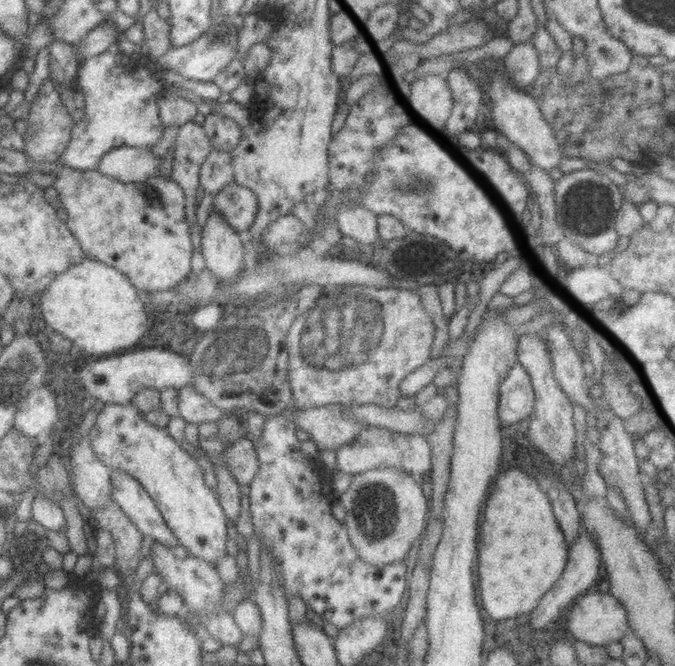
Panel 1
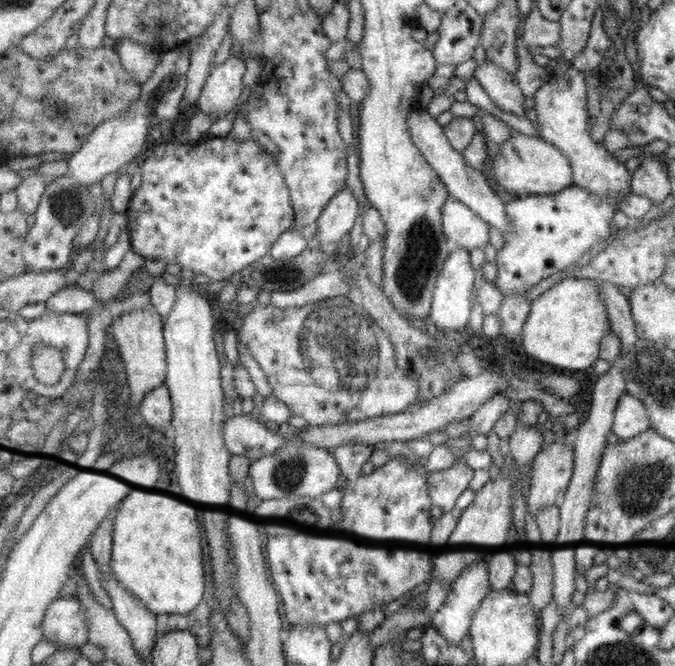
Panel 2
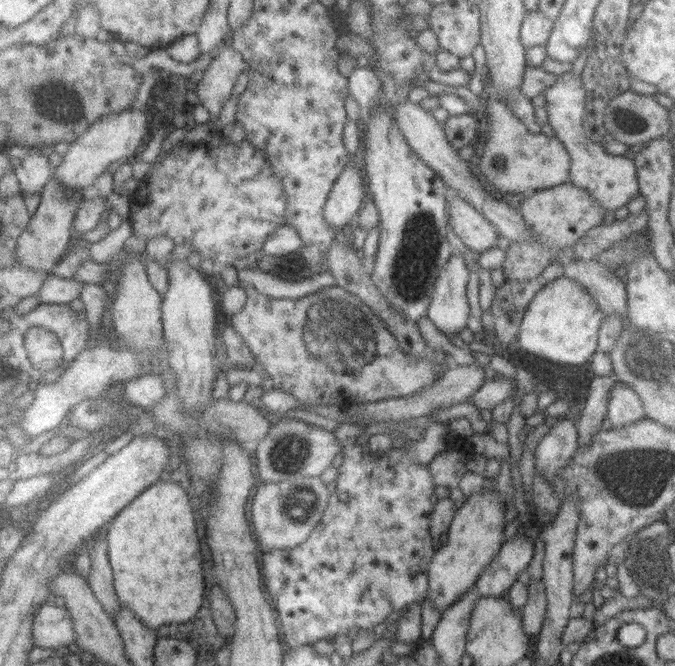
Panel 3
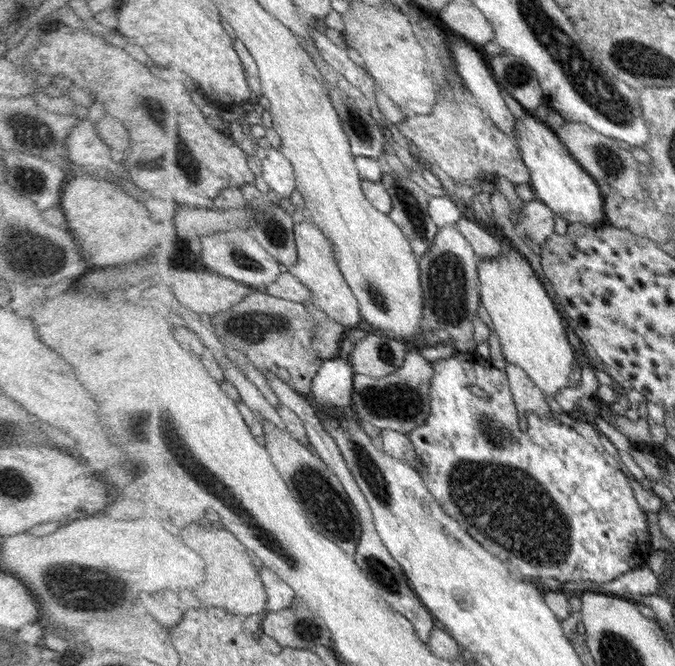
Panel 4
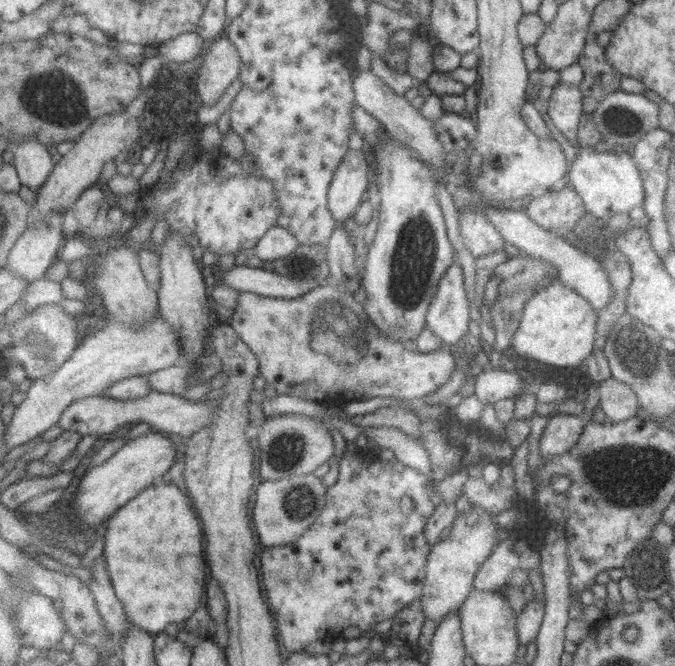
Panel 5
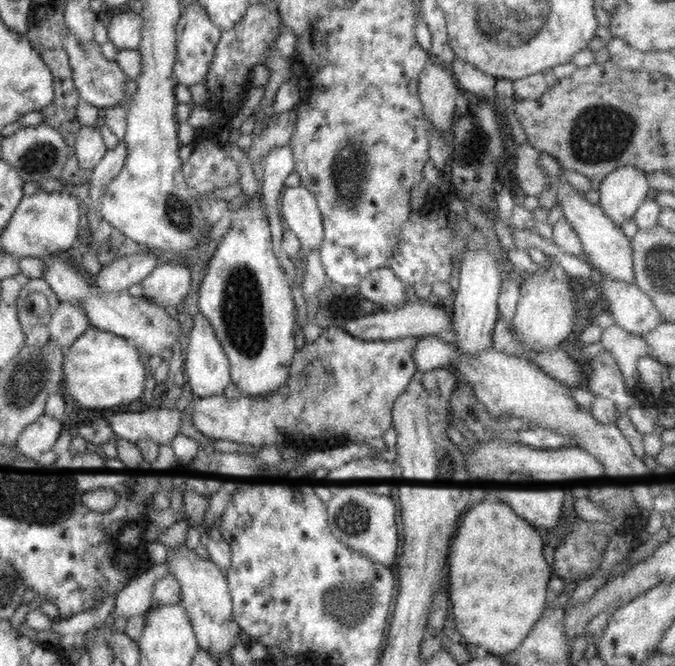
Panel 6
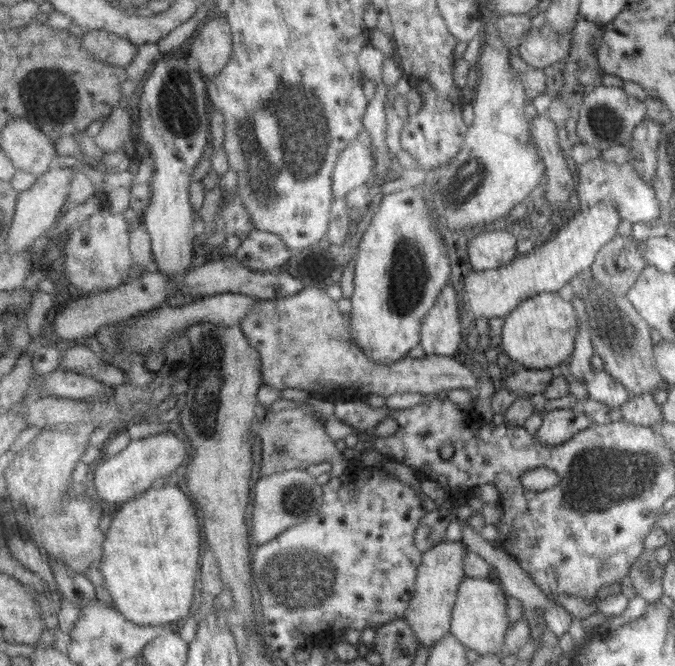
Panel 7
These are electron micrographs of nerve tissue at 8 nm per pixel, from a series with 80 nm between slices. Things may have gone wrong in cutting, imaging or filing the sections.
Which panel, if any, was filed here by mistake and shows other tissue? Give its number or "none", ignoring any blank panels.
4

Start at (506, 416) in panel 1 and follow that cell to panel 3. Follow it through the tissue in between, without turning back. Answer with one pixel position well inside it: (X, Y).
(148, 391)

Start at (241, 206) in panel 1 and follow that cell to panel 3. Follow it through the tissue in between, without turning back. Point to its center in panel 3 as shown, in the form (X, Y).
(474, 231)

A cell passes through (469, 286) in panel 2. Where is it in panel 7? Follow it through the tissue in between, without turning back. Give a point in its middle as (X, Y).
(440, 333)

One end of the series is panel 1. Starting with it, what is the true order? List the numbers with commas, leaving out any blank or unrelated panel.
1, 2, 3, 5, 6, 7

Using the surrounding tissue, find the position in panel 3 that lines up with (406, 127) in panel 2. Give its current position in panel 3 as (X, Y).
(406, 124)

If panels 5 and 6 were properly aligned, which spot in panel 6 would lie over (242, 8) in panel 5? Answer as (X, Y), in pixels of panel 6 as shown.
(411, 43)

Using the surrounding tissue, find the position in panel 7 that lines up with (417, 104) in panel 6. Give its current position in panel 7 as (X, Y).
(235, 69)

